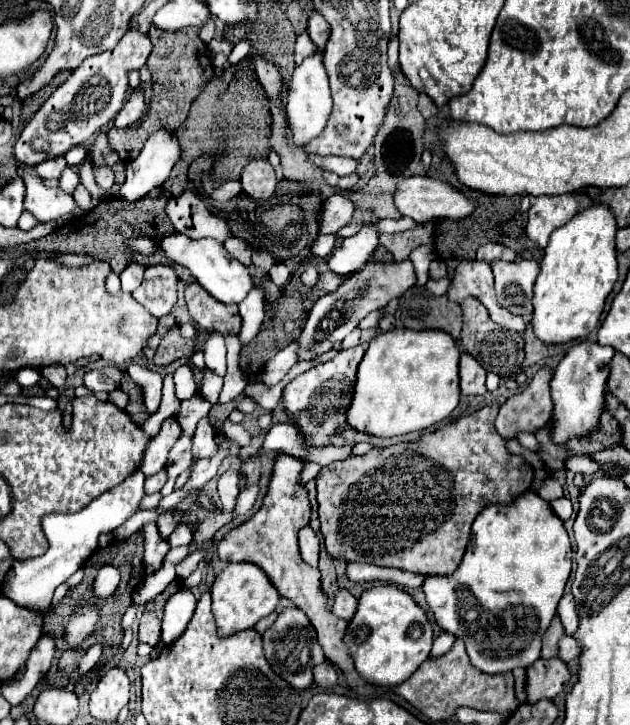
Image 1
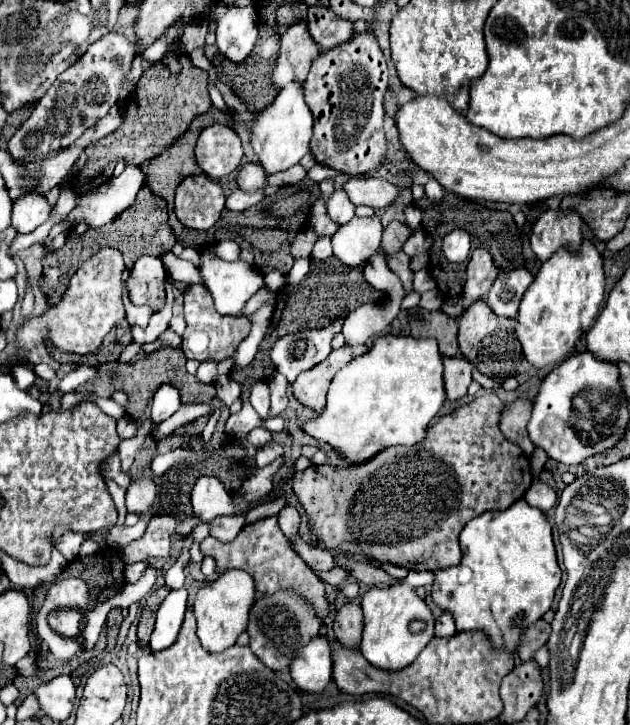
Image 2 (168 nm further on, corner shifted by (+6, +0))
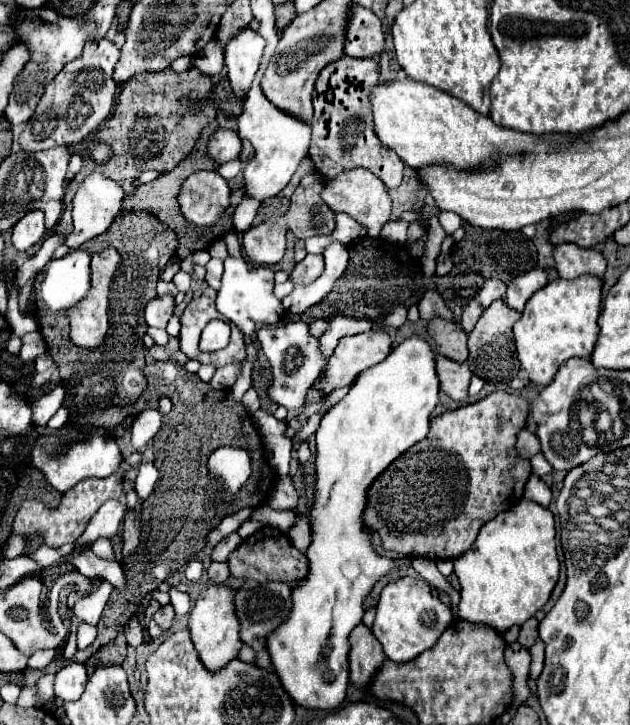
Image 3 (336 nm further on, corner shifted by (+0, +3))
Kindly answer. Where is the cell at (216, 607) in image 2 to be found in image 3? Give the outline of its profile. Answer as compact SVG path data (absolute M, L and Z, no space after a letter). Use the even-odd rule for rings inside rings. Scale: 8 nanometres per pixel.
M209 586L209 588L201 590L197 604L193 604L193 608L189 612L187 628L191 634L191 642L195 646L195 652L201 660L201 664L209 672L223 670L231 660L237 658L237 654L243 646L241 638L239 638L239 628L237 628L237 616L233 616L233 600L229 600L229 596L233 596L231 588Z

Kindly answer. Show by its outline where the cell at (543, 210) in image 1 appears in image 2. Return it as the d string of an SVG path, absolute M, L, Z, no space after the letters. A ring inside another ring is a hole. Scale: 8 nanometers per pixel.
M545 209L535 221L529 241L539 261L549 259L561 247L579 247L581 217L575 211Z

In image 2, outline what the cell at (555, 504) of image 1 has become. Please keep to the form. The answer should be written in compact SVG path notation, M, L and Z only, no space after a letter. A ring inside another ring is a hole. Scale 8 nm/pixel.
M533 481L533 485L529 487L529 491L525 493L525 499L527 499L527 503L531 503L533 507L537 507L537 509L541 509L543 513L547 513L551 507L555 507L555 503L557 503L557 493L551 489L551 487L547 487L545 483L541 483L541 481Z

